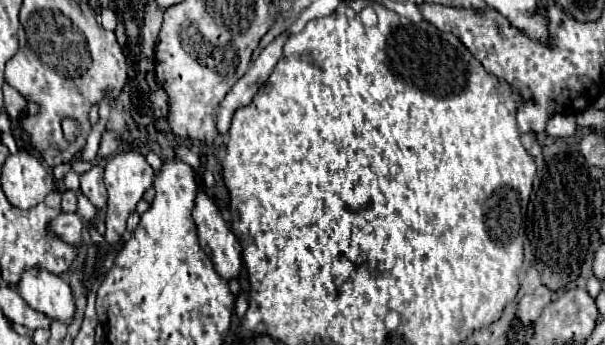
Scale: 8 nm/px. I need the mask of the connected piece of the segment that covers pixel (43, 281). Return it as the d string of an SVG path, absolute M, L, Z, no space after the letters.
M28 268L16 284L20 296L38 312L60 322L70 322L74 314L74 298L70 286L44 268Z

